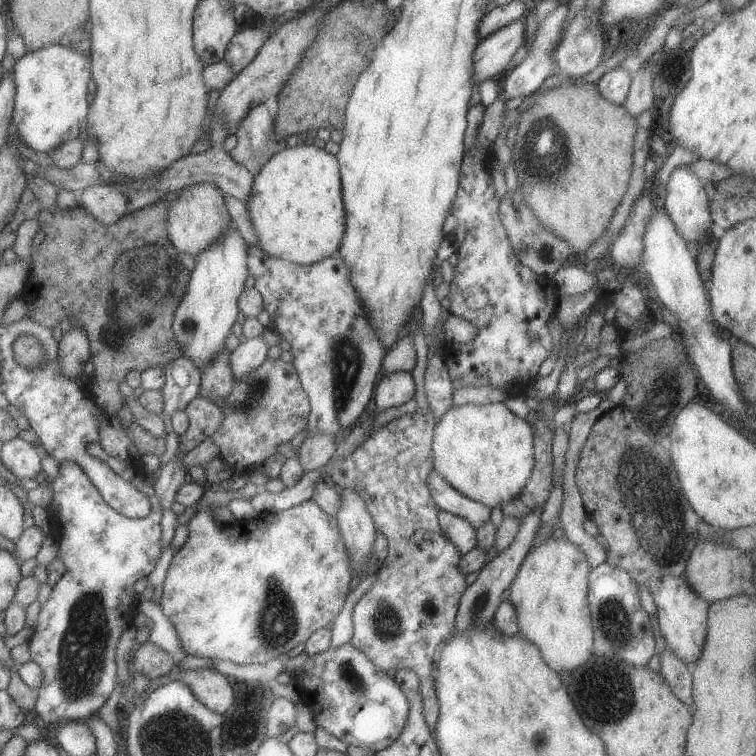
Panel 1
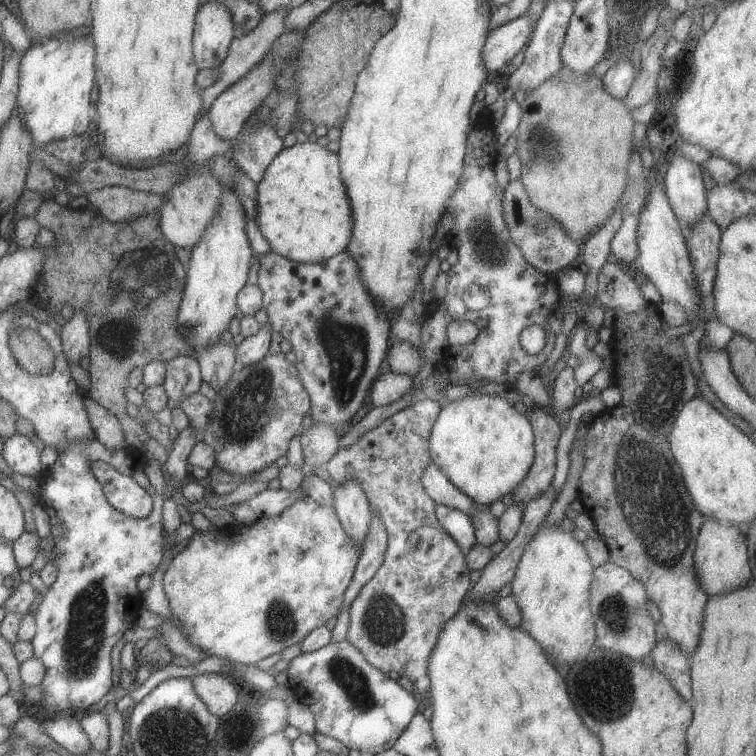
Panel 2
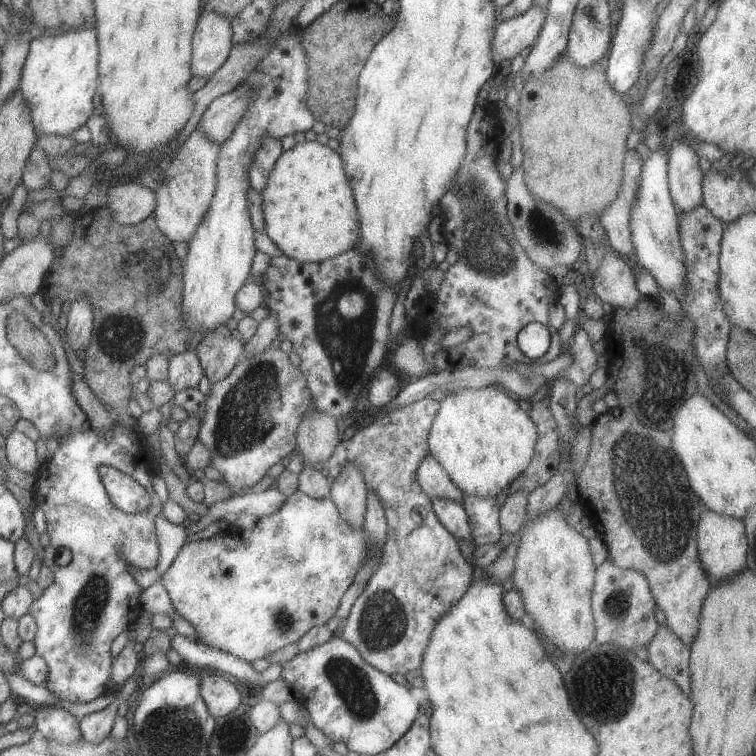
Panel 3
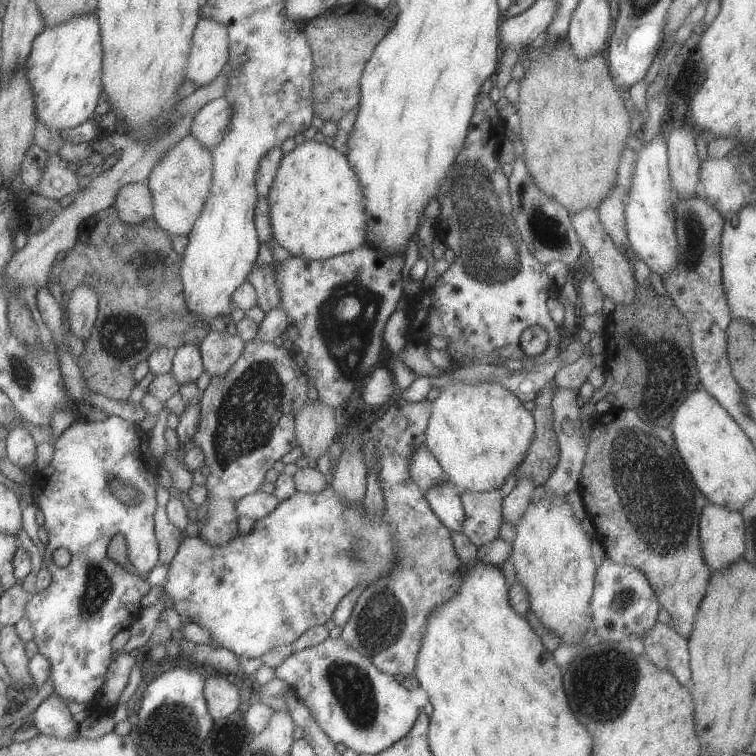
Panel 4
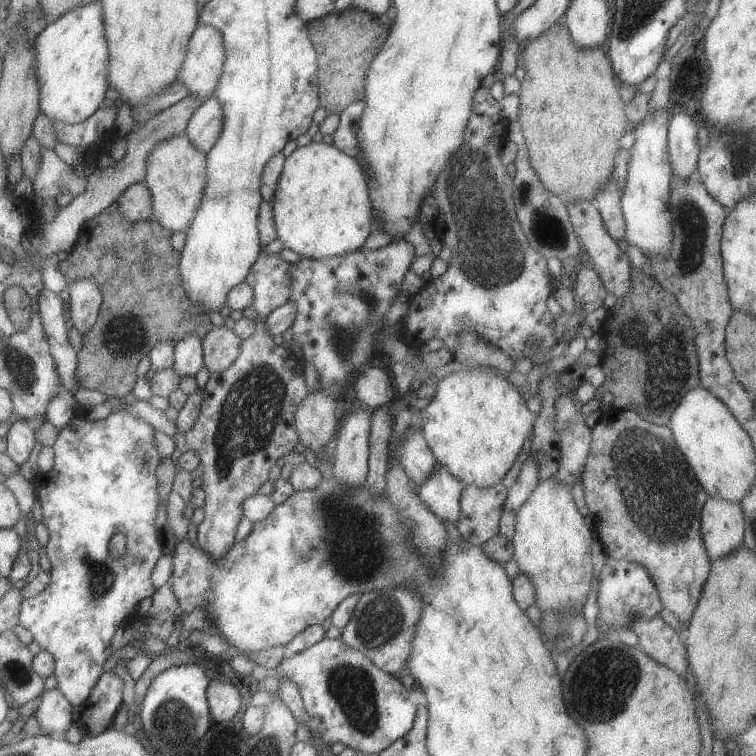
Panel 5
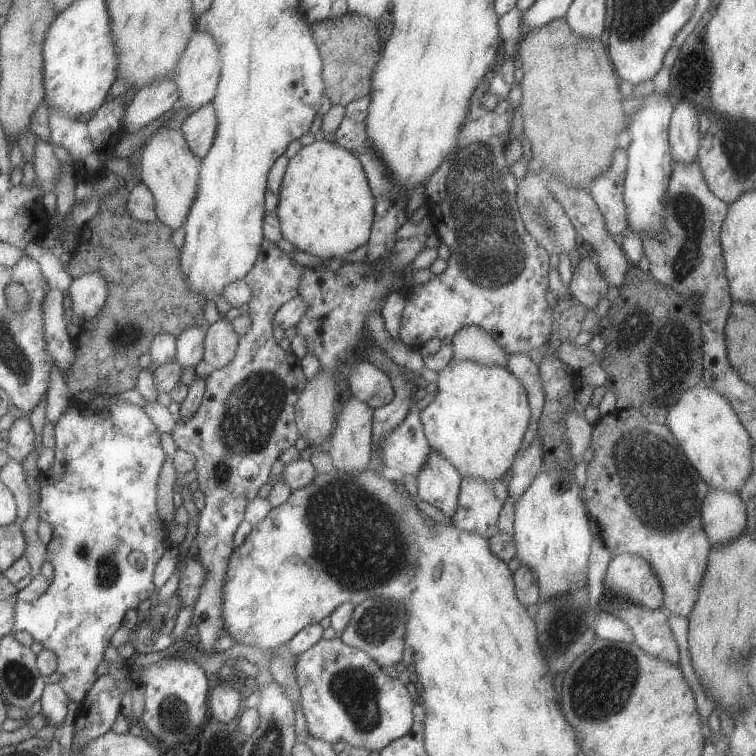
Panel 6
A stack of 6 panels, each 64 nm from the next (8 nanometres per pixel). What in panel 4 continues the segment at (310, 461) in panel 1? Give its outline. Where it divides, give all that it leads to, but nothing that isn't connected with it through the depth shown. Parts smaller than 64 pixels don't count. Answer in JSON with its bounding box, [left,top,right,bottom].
[294,399,338,460]

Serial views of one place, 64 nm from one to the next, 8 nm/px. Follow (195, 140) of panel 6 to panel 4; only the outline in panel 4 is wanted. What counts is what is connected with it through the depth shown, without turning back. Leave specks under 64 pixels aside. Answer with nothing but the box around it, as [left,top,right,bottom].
[189,96,233,150]

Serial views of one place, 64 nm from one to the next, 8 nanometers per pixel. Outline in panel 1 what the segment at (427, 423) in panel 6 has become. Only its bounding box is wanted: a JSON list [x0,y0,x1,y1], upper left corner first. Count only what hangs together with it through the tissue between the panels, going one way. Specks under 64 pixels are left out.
[432,401,534,509]

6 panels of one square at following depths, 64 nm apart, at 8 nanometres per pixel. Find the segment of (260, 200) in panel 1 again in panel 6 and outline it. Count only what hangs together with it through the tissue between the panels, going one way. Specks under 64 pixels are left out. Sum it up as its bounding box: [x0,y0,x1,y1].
[274,139,375,260]

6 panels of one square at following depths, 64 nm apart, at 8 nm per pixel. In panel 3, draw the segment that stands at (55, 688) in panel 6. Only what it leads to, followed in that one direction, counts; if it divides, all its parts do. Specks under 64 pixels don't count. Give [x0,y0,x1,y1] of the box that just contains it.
[32,706,81,746]

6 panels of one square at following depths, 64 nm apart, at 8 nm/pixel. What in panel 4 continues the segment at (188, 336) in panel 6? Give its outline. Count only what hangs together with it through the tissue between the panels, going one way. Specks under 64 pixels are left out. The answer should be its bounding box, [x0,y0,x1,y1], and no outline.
[170,344,202,386]

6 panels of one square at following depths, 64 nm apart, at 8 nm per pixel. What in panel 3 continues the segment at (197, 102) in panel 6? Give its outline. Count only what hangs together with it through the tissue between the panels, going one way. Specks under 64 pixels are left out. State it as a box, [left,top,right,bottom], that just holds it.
[191,10,232,78]

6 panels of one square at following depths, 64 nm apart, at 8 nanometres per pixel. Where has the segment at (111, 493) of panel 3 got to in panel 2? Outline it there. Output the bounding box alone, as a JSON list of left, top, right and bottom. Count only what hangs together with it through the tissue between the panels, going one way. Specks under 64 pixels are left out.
[89,461,151,518]

